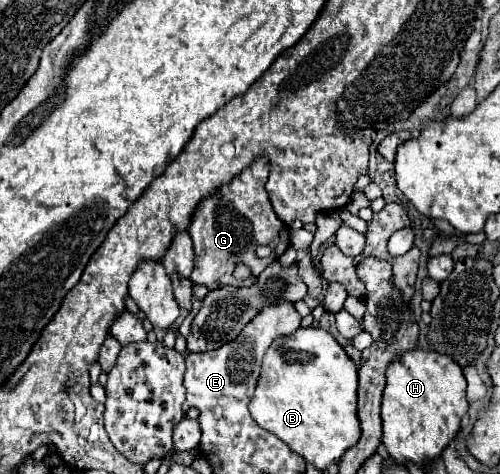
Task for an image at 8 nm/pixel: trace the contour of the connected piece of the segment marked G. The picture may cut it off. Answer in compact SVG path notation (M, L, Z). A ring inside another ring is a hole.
M259 155L247 169L243 169L243 173L233 177L233 181L221 185L215 195L209 195L199 201L189 225L189 235L195 247L195 269L189 277L193 283L205 285L209 291L225 285L251 285L253 277L257 277L269 263L277 261L279 255L289 247L289 229L275 215L269 195L265 191L267 179L269 159L265 155ZM257 245L271 247L271 255L267 259L259 259L255 255ZM237 263L245 263L251 269L251 279L237 281L233 277L233 269Z

